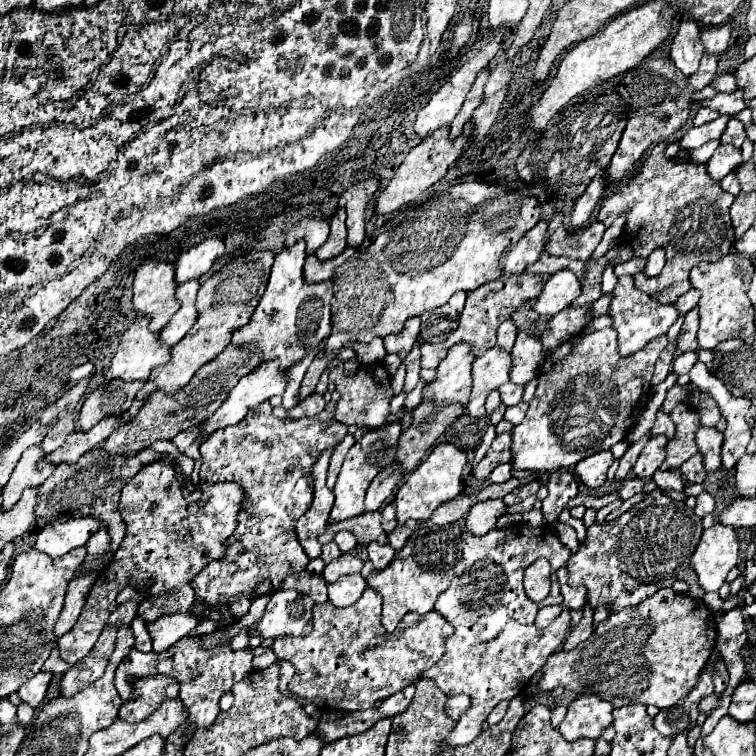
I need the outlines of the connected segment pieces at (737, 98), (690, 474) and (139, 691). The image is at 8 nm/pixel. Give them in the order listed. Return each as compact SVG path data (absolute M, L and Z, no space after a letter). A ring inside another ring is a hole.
M736 89L732 93L718 93L712 99L700 101L700 105L710 107L710 109L716 109L720 115L736 115L738 111L742 111L746 107L740 89Z
M694 455L690 457L682 467L680 467L682 477L692 485L692 483L702 483L706 479L706 471L704 471L704 459L702 455Z
M136 677L133 695L122 703L120 719L128 723L140 723L150 713L154 713L166 699L174 699L179 694L179 684L172 677Z

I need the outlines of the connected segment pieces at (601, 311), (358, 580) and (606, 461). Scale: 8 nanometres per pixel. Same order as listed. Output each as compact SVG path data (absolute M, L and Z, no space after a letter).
M602 295L602 297L594 303L594 309L590 309L588 319L598 317L598 315L606 315L606 311L608 311L608 303L610 303L610 297L608 297L608 295Z
M360 573L344 575L328 585L328 601L336 607L350 607L360 599L364 589L366 589L366 581Z
M610 451L590 455L588 459L582 459L574 467L574 475L582 481L586 489L598 489L606 481L606 471L612 461L614 461L614 455Z

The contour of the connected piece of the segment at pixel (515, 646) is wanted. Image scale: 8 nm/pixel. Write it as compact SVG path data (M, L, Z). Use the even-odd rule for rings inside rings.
M514 525L508 529L500 529L500 531L492 529L484 537L474 537L470 533L462 535L462 561L456 565L456 575L454 575L450 587L446 591L442 591L442 595L438 595L436 605L434 605L434 609L454 627L454 633L446 639L446 653L442 655L442 659L436 665L432 665L428 671L424 671L424 675L422 675L422 677L436 681L436 685L448 697L466 693L472 699L472 707L458 719L452 735L448 735L448 745L452 745L452 747L472 743L480 735L482 723L486 721L488 713L502 699L512 699L512 697L520 695L526 689L528 679L546 663L548 655L554 653L566 639L568 625L570 625L570 609L566 609L566 607L562 609L560 617L546 629L534 627L534 617L540 607L562 605L556 571L568 561L570 549L560 543L558 535L552 529L554 527L550 527L550 525L540 525L540 527ZM538 557L546 557L552 565L552 589L544 601L534 603L524 593L522 577L524 577L524 569L530 563L534 563Z

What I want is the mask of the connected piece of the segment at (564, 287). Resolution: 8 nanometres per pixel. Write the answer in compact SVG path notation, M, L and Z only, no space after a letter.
M562 269L550 275L532 309L540 317L552 317L558 311L566 309L578 295L580 295L580 281L572 271Z

